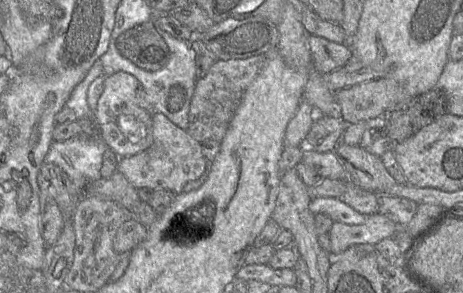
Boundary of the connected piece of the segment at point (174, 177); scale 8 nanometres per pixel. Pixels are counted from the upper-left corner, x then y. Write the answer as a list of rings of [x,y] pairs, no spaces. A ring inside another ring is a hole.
[[[152,112],[152,135],[152,144],[146,150],[119,160],[117,170],[136,189],[164,189],[178,194],[189,182],[199,179],[208,169],[210,162],[202,152],[202,144],[160,112]]]

